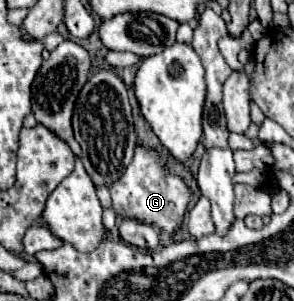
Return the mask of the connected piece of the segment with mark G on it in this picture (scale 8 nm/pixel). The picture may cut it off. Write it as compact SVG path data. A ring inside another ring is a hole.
M143 144L135 148L135 158L127 166L125 174L115 180L109 186L111 200L113 200L113 210L117 216L123 218L133 218L143 224L153 224L167 234L173 234L175 230L181 228L183 216L187 212L187 206L191 202L191 190L183 182L183 178L171 174L161 162L159 162L159 152L151 150Z

